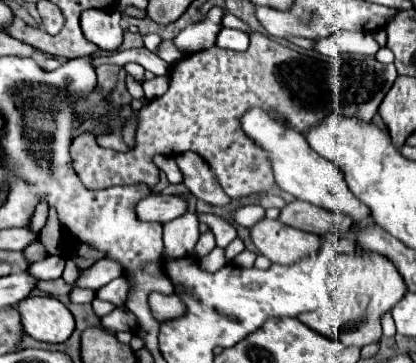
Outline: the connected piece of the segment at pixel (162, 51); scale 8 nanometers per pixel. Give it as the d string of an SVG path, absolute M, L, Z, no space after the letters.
M163 40L163 44L161 44L161 48L159 48L157 54L159 54L167 64L175 64L175 60L183 56L183 54L173 46L171 40Z

